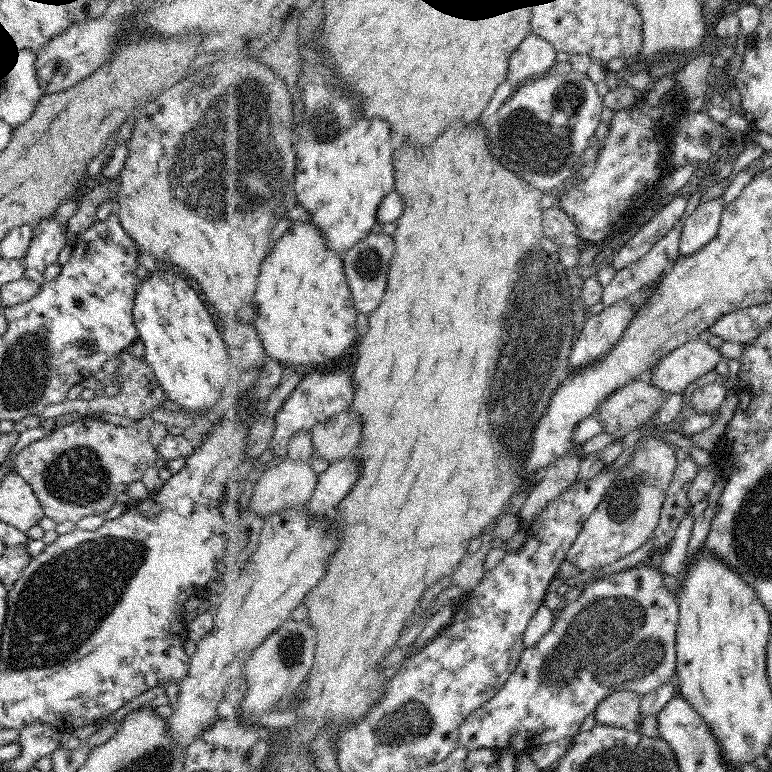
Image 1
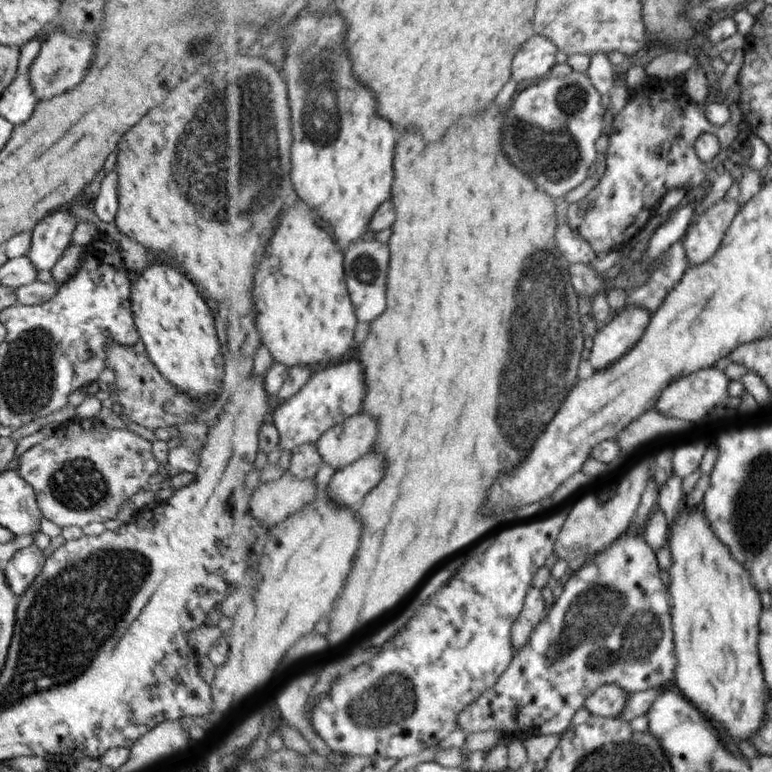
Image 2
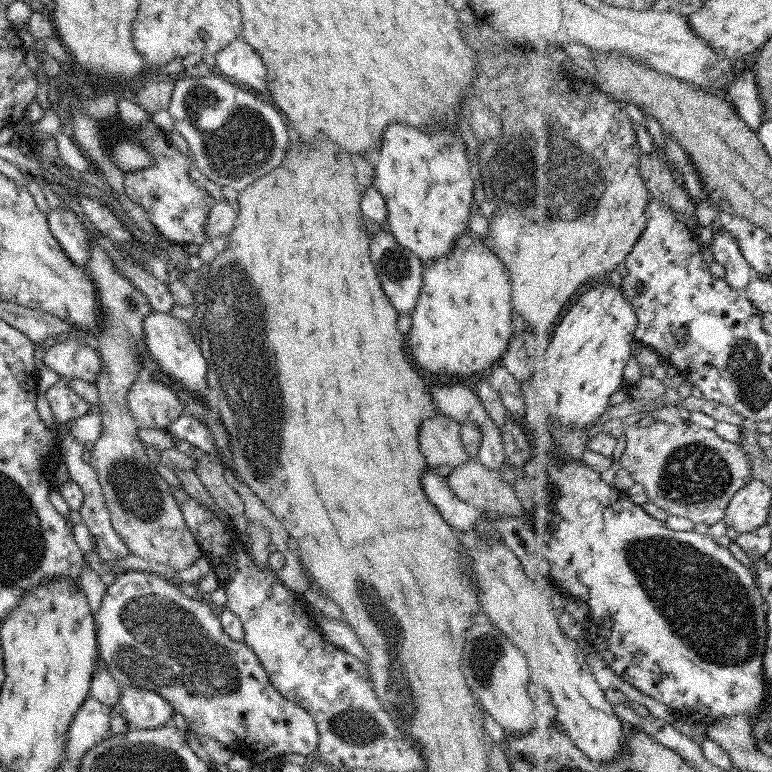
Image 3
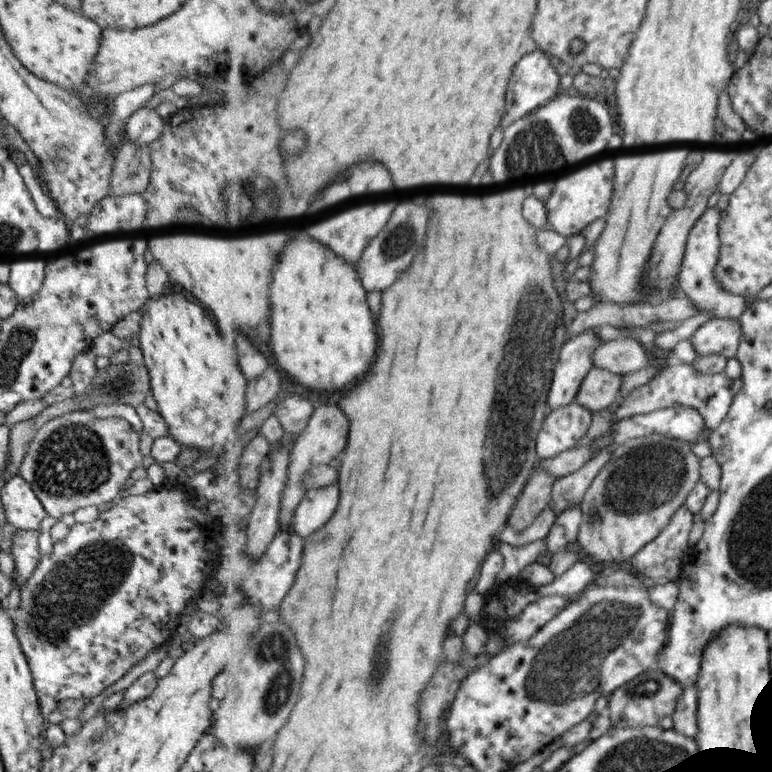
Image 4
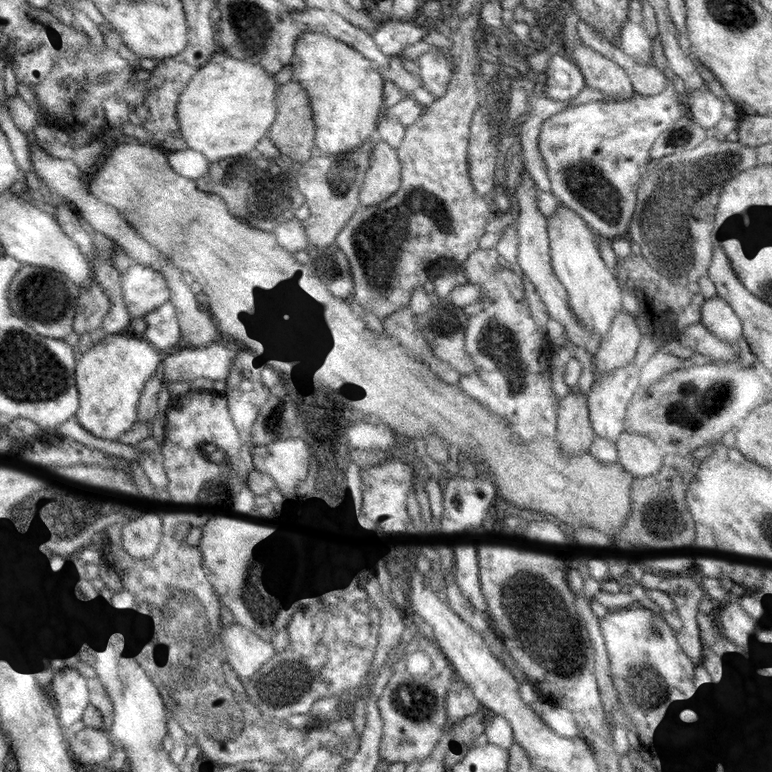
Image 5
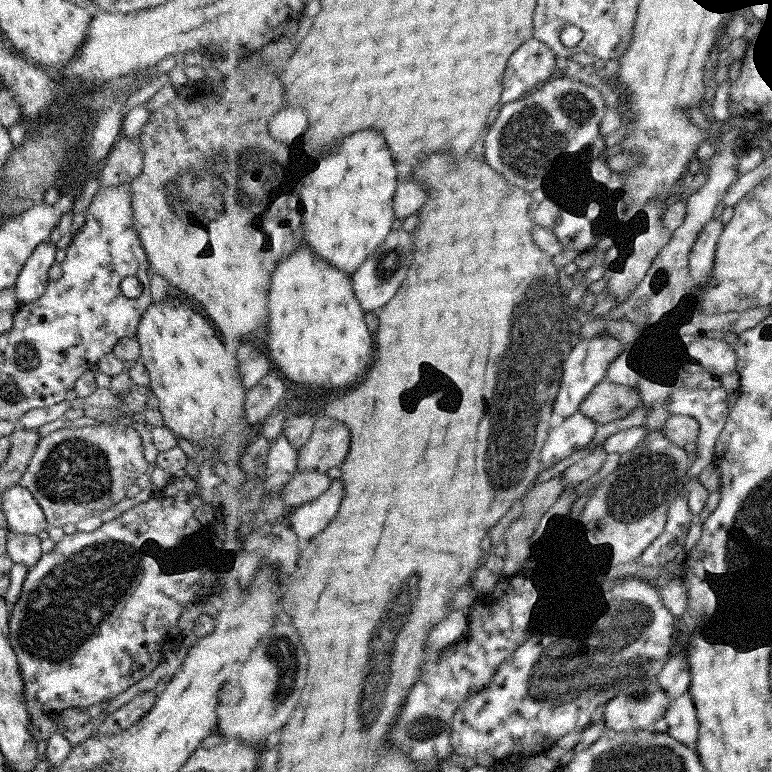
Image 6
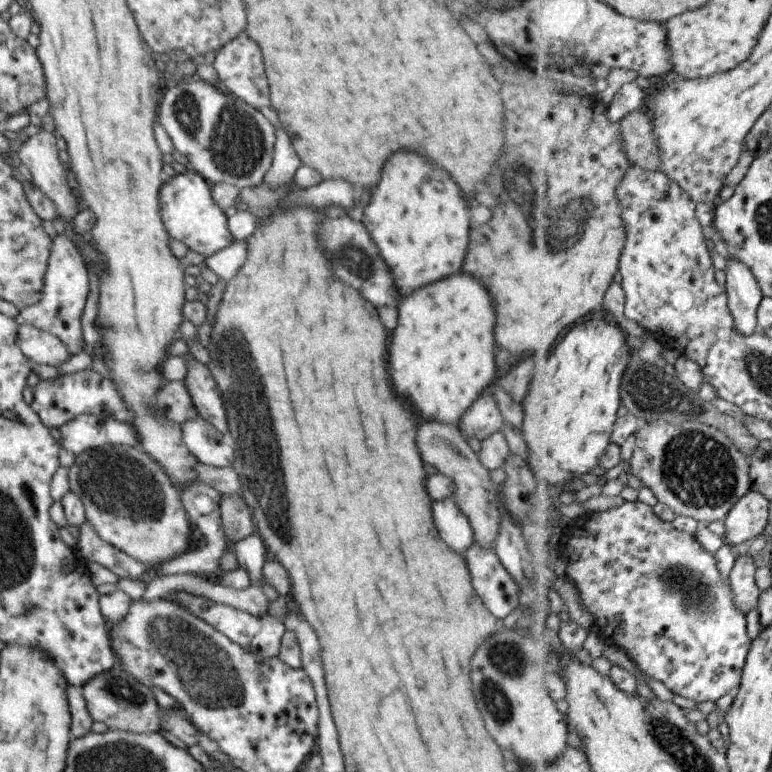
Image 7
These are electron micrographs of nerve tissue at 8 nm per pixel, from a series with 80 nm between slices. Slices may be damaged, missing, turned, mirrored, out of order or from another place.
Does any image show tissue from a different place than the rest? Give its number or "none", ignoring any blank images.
5

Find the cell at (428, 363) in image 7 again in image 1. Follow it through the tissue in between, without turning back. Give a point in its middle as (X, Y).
(307, 317)

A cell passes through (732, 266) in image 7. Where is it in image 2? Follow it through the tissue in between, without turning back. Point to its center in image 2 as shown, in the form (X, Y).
(54, 234)

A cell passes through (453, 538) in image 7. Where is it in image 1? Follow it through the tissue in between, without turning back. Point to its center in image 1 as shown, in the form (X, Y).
(339, 479)

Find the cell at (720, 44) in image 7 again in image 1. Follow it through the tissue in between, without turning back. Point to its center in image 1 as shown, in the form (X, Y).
(17, 5)

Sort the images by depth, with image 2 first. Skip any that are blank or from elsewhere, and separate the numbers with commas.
2, 1, 3, 6, 4, 7

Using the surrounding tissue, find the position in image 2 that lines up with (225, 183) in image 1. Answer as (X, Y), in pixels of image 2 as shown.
(227, 187)

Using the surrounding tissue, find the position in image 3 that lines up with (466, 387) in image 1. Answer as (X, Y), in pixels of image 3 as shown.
(305, 387)

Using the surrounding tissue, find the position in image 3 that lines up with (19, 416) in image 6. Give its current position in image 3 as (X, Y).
(752, 416)

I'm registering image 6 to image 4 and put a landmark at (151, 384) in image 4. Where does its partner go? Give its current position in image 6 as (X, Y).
(153, 396)

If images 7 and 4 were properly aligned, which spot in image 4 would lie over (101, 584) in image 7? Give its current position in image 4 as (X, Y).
(669, 579)

